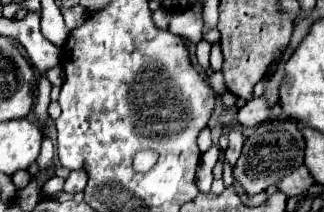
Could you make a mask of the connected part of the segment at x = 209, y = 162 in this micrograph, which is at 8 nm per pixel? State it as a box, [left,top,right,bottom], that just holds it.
[196,146,220,192]

